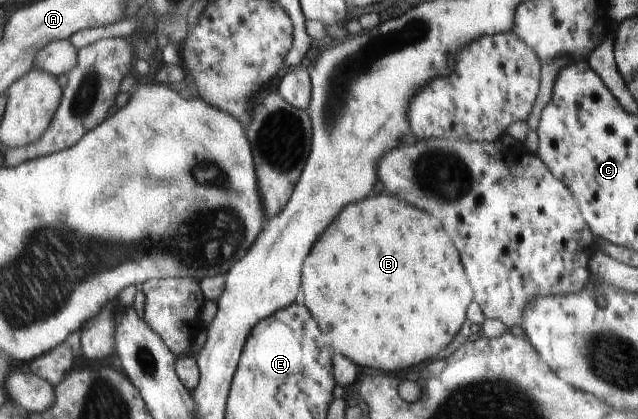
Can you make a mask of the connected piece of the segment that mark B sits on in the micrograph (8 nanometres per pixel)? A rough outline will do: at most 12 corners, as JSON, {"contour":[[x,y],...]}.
{"contour":[[391,194],[304,261],[331,352],[400,372],[465,323],[445,227]]}

